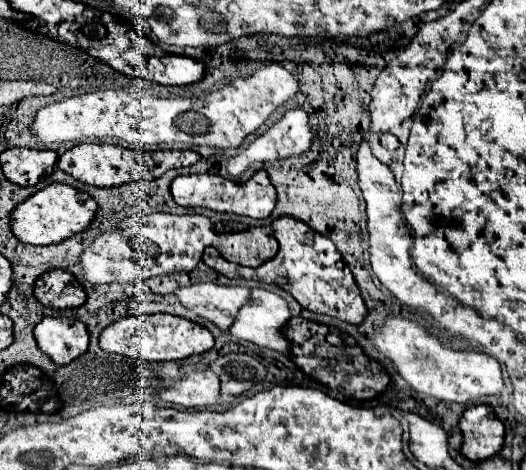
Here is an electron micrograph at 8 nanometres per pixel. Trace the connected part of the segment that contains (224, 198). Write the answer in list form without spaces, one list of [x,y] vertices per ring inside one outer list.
[[[266,170],[256,172],[248,182],[234,182],[214,174],[194,174],[178,176],[172,186],[172,196],[176,204],[186,208],[210,208],[216,212],[232,212],[250,218],[268,218],[276,206],[276,190],[266,174]]]

